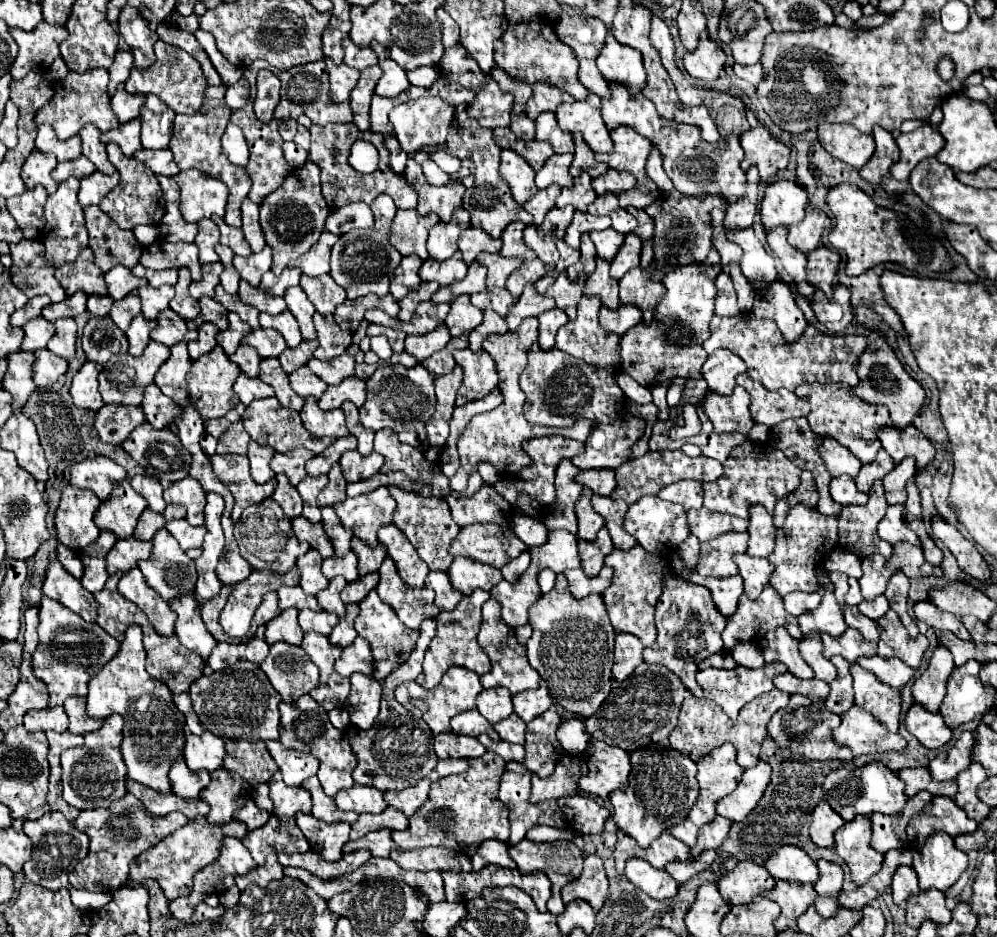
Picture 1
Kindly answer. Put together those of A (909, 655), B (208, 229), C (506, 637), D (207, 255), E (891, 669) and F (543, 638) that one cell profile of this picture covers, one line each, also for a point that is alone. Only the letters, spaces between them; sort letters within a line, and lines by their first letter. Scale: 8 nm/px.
A
B D
C
E
F

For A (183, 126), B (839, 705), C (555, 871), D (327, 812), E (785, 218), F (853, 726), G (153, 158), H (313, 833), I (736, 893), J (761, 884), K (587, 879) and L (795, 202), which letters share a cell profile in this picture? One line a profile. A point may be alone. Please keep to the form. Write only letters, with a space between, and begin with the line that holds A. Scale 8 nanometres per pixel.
A
B
C
D
E L
F
G
H
I J
K

